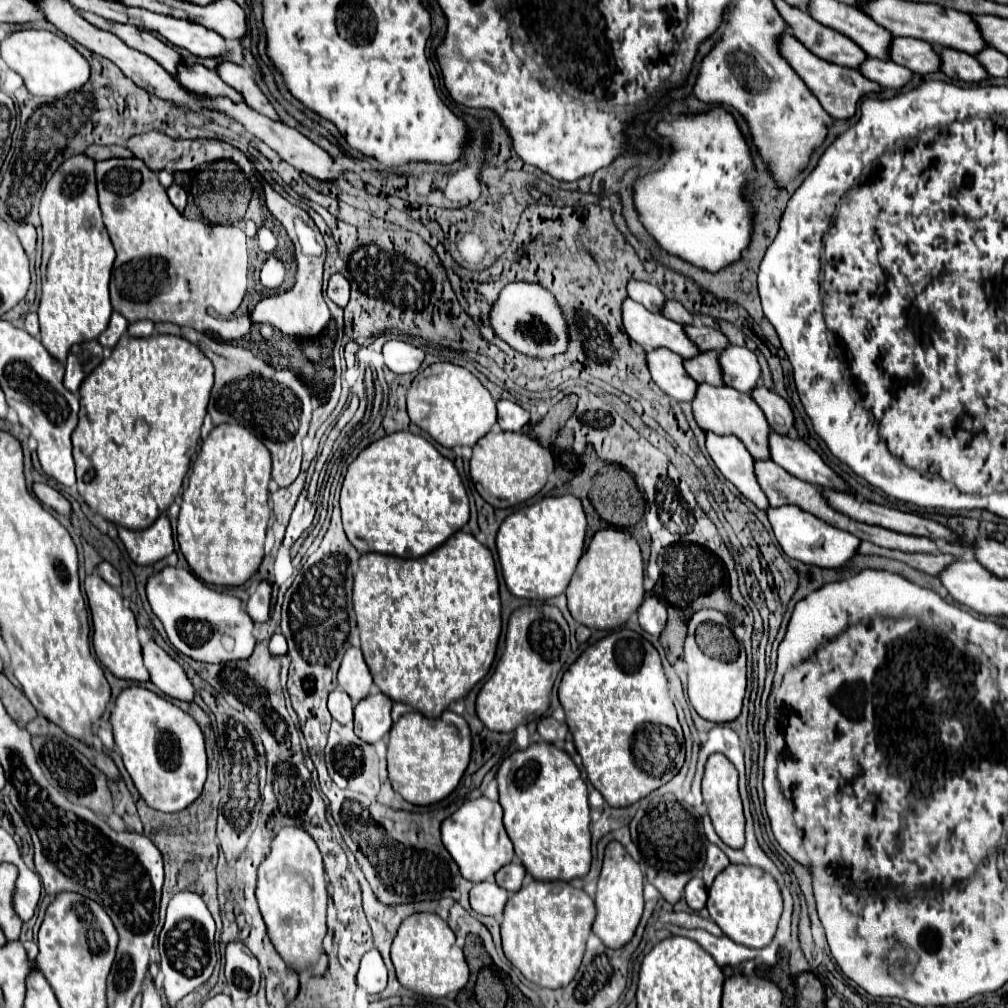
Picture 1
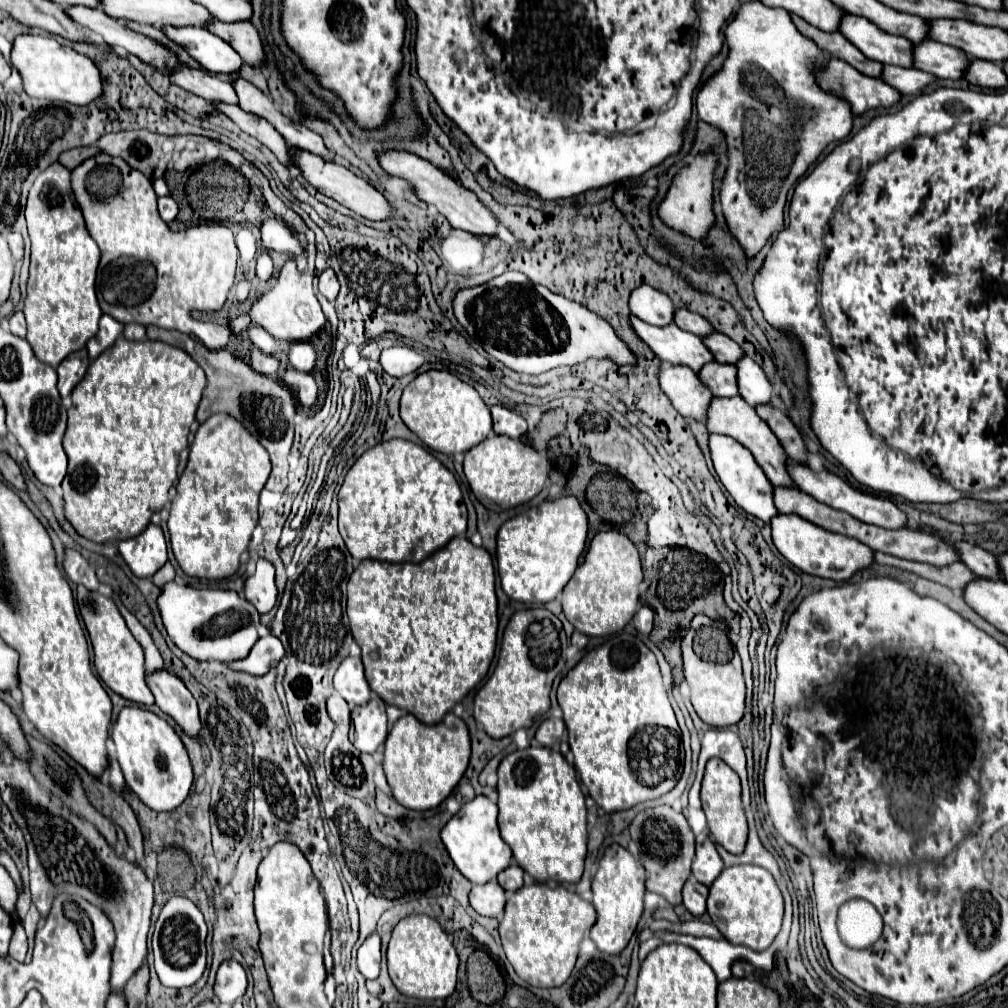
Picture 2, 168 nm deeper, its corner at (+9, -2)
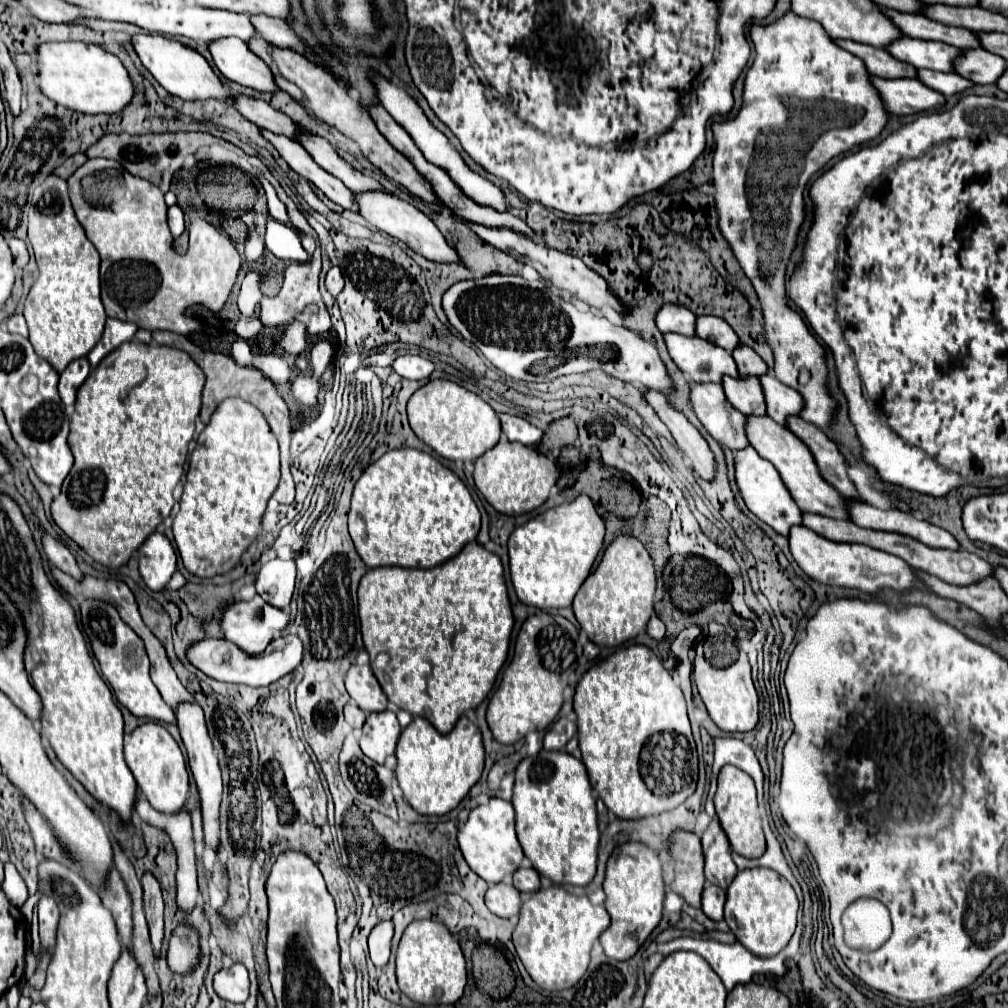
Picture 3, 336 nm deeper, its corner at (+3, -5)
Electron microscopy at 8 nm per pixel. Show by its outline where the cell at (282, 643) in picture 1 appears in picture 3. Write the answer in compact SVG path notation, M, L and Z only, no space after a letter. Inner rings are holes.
M287 635L287 637L275 639L267 645L267 649L263 653L257 653L257 655L245 655L241 649L233 647L233 643L229 643L225 639L205 639L205 641L189 647L189 661L205 675L209 675L217 681L245 683L245 685L253 685L253 687L271 685L279 677L291 673L301 663L301 655L303 655L303 645L297 635Z

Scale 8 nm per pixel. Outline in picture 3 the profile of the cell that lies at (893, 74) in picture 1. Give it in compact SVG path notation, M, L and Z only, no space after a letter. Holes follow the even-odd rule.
M919 69L917 79L929 89L939 91L941 95L947 95L947 97L961 93L973 85L967 79L961 79L957 73L939 73L939 71L929 71L929 69Z

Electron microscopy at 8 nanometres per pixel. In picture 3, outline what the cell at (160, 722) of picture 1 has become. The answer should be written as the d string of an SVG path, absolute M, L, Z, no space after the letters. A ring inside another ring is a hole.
M149 721L149 723L135 727L129 739L129 747L125 747L125 759L137 781L139 791L157 811L169 813L169 815L181 811L189 795L187 763L181 753L181 747L177 745L177 741L171 737L171 733L163 725Z

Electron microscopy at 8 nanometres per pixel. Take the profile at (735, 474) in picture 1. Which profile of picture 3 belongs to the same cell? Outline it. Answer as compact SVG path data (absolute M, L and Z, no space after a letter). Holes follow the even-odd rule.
M751 445L735 451L735 481L747 509L761 521L771 525L777 533L787 537L791 525L801 525L801 509L797 507L797 503L793 503L787 487L781 483L777 469L763 457L759 457L759 453Z

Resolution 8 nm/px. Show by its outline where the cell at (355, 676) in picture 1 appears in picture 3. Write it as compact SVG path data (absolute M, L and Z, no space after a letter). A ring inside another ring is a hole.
M353 665L345 677L345 687L351 699L363 709L365 713L383 711L387 707L387 697L381 691L373 671L369 665Z

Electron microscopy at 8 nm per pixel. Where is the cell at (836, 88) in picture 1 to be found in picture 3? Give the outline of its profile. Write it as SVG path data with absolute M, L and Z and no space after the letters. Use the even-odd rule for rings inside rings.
M869 77L869 81L877 89L877 95L889 115L913 115L945 103L943 95L925 87L917 79Z

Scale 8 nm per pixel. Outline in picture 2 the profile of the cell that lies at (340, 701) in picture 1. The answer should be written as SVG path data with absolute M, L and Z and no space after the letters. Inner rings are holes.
M333 694L329 700L327 700L327 710L329 710L329 716L335 724L343 724L343 726L349 726L349 704L339 696L339 694Z

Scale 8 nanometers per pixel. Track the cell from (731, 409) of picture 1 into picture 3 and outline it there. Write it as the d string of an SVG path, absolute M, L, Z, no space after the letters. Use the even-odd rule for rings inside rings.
M747 415L745 435L749 439L749 445L755 447L755 451L763 459L771 461L773 467L779 471L785 487L789 489L791 497L795 499L795 503L799 505L801 511L819 513L819 515L827 515L833 519L849 519L843 497L835 491L835 487L831 487L829 483L823 483L823 479L817 471L817 465L813 463L813 455L809 455L809 449L805 447L805 443L801 443L797 437L793 437L793 433L787 427L773 423L773 419L769 419L765 415L763 417Z

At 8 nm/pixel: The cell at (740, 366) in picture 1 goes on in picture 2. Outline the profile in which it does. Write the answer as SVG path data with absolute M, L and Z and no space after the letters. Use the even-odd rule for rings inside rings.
M749 356L741 358L737 364L737 378L739 378L739 394L741 398L751 404L753 408L759 404L771 404L771 396L773 396L773 386L769 382L769 378L765 376L765 372L761 370L761 366L751 360Z

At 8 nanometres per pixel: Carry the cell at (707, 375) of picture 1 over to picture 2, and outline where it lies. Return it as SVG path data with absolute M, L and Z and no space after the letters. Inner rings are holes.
M719 362L705 364L703 370L699 372L699 378L707 384L707 388L713 392L713 396L731 398L731 396L739 394L735 366L731 366L731 364L719 364Z

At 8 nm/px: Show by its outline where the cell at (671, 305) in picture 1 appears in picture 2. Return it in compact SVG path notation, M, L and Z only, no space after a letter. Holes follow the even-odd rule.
M679 308L675 312L675 324L681 328L681 330L687 330L691 334L697 334L701 338L707 338L709 334L715 332L715 328L711 326L711 322L695 312L689 312L685 308Z

